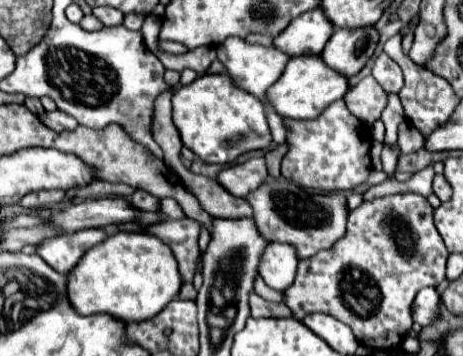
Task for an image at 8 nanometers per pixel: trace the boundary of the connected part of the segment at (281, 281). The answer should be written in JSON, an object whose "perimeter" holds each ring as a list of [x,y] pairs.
{"perimeter":[[[269,243],[261,255],[259,275],[271,289],[283,291],[297,275],[297,251],[289,243]]]}

